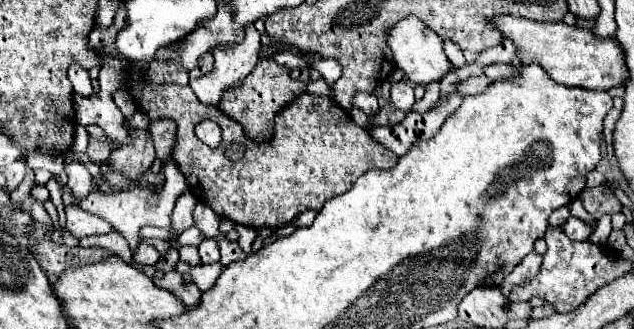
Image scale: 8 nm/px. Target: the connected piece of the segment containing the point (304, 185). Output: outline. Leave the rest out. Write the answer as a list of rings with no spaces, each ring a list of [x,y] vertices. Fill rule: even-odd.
[[[129,65],[127,71],[129,71],[129,79],[125,81],[125,89],[133,97],[135,105],[141,107],[141,111],[145,115],[149,115],[151,121],[159,121],[159,119],[177,121],[175,145],[171,149],[171,155],[173,155],[173,161],[177,163],[179,171],[185,175],[189,191],[199,201],[209,205],[223,219],[229,219],[233,223],[241,223],[245,227],[279,229],[279,227],[291,223],[293,219],[297,219],[307,209],[321,211],[325,201],[349,191],[353,187],[353,183],[357,181],[357,177],[361,177],[365,171],[391,169],[399,159],[393,151],[389,151],[387,147],[377,143],[369,135],[369,131],[359,127],[351,119],[351,115],[345,109],[341,109],[331,97],[301,93],[293,103],[285,105],[281,109],[281,113],[277,113],[277,117],[275,117],[275,137],[269,139],[269,143],[249,143],[249,139],[245,139],[245,131],[241,131],[239,123],[233,123],[233,119],[229,119],[225,113],[221,113],[219,107],[209,107],[209,105],[201,103],[197,99],[197,95],[193,95],[193,89],[189,85],[175,85],[175,83],[155,85],[151,81],[147,81],[145,75],[139,75],[139,69]],[[205,119],[211,119],[221,127],[223,141],[217,149],[207,147],[193,133],[195,125],[205,121]],[[231,143],[243,143],[247,147],[245,157],[241,161],[229,161],[225,157],[225,151]]]

